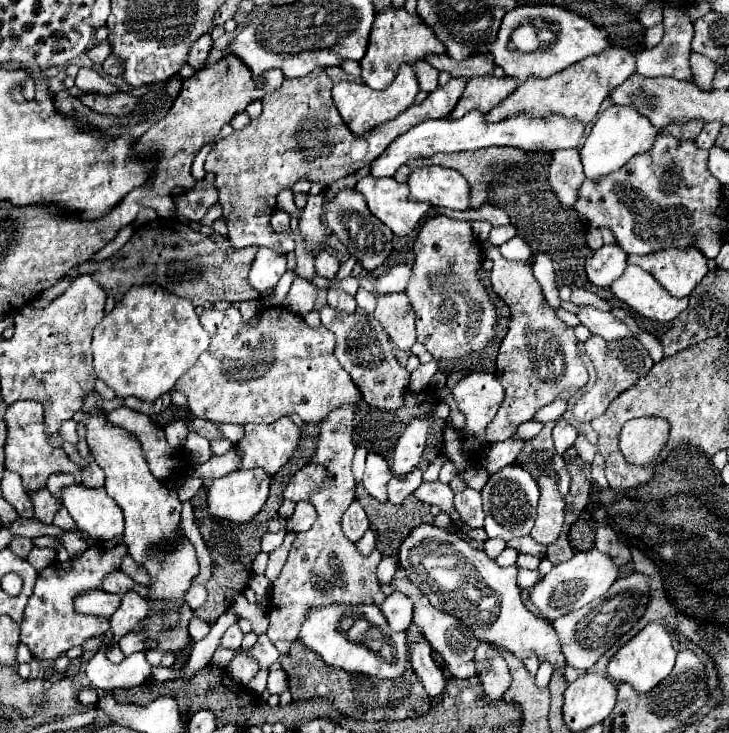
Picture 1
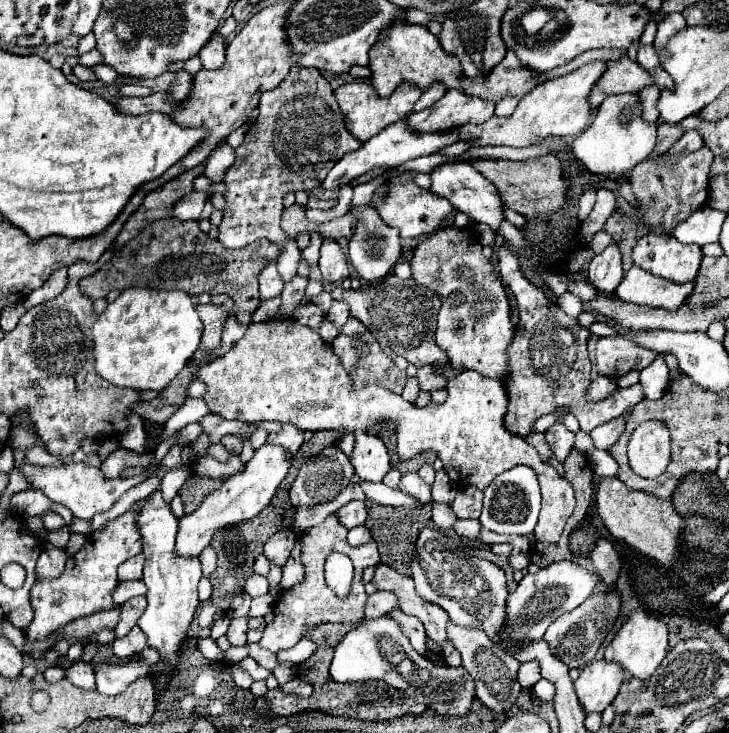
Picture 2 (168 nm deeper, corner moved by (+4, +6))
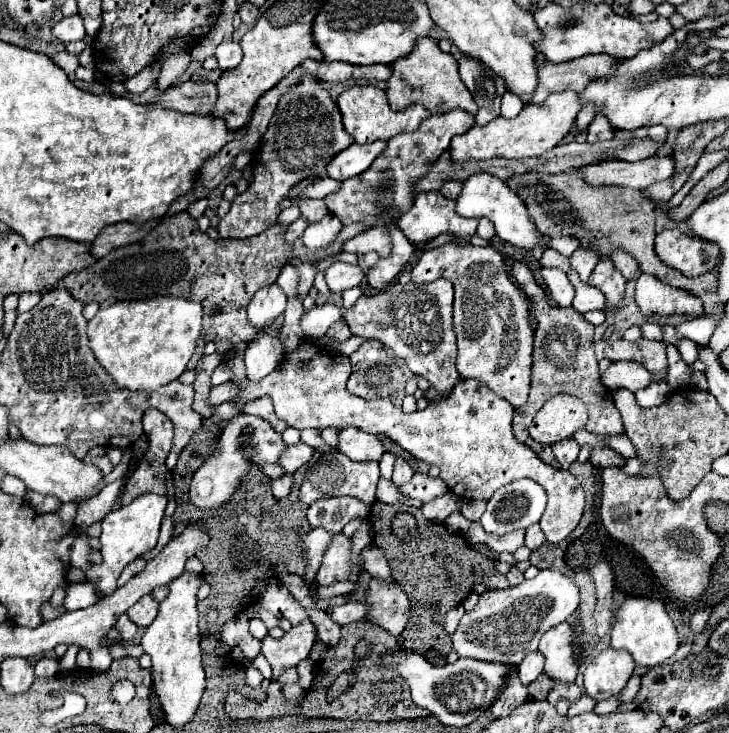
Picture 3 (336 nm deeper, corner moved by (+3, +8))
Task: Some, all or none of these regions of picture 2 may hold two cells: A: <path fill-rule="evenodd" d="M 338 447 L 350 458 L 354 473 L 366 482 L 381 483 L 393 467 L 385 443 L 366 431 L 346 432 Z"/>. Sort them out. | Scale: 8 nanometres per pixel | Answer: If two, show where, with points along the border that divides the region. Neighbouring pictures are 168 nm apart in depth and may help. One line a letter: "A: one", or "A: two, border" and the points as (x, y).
A: two, border (354, 433), (354, 448), (350, 458)

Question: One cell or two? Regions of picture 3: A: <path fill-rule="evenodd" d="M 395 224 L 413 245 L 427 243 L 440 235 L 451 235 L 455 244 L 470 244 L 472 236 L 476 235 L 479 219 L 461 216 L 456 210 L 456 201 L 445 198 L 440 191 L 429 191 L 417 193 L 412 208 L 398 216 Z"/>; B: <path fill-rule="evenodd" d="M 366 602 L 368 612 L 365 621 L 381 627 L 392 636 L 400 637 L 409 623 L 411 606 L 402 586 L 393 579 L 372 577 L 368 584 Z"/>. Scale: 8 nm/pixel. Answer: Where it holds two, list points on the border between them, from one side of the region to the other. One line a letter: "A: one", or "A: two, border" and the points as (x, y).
A: one
B: one

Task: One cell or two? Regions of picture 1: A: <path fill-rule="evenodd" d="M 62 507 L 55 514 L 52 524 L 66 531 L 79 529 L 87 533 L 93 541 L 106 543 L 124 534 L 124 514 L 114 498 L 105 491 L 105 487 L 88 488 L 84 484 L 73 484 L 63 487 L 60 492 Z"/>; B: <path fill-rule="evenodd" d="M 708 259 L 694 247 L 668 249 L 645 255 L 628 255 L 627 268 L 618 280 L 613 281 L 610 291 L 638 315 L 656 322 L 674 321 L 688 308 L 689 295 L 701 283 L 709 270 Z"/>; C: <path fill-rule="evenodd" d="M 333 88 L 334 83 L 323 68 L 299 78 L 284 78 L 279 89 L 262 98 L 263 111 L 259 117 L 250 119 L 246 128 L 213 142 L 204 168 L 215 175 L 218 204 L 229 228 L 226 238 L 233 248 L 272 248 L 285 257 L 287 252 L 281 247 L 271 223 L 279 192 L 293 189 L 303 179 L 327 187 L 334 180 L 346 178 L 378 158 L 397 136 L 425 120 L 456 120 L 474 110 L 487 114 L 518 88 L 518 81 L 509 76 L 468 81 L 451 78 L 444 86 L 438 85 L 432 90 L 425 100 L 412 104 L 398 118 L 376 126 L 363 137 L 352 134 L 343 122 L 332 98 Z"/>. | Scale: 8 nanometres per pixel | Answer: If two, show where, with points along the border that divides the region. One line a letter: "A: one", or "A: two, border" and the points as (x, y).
A: two, border (62, 506), (71, 517), (78, 528)
B: two, border (628, 264), (639, 265), (648, 271), (676, 297), (685, 295), (688, 297)
C: two, border (468, 81), (454, 106), (445, 117)

